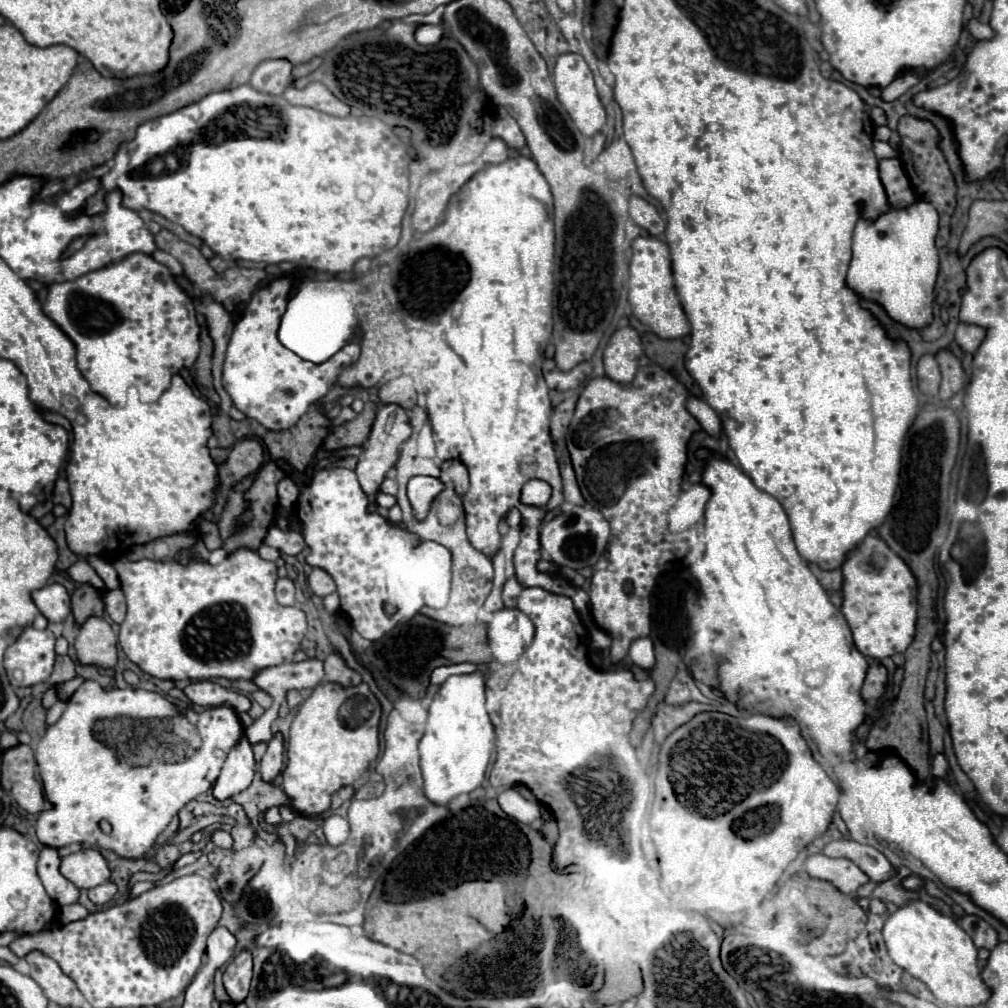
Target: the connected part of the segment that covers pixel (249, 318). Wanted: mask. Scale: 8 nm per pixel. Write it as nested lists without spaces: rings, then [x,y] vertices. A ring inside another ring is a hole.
[[[290,278],[274,280],[270,286],[260,288],[244,310],[244,316],[234,326],[232,340],[228,344],[223,366],[224,390],[230,394],[234,406],[248,418],[258,420],[268,430],[286,430],[294,426],[308,408],[318,402],[330,386],[336,382],[338,372],[350,366],[360,356],[358,344],[344,346],[336,356],[324,364],[312,364],[286,350],[278,338],[278,324],[286,310],[288,292],[292,288]]]

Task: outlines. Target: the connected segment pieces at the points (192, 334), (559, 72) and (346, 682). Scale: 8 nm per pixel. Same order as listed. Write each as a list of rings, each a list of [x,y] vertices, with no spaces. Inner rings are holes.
[[[130,254],[116,264],[88,272],[76,280],[52,284],[44,302],[44,312],[76,344],[80,372],[90,382],[92,390],[102,394],[112,406],[126,404],[130,386],[138,388],[142,402],[156,402],[170,386],[170,378],[180,372],[180,368],[190,368],[200,352],[200,326],[192,300],[174,282],[168,268],[148,254]]]
[[[572,52],[558,56],[552,76],[554,76],[554,86],[556,86],[558,100],[562,102],[562,106],[566,108],[566,112],[570,114],[570,118],[574,120],[574,124],[578,126],[578,130],[584,136],[598,134],[600,128],[606,122],[606,112],[604,112],[604,106],[602,106],[602,102],[598,98],[592,72],[590,72],[588,64],[584,62],[584,58],[580,54],[572,54]]]
[[[332,652],[326,660],[324,660],[324,672],[326,672],[326,680],[332,684],[342,684],[342,686],[358,686],[360,674],[356,674],[354,670],[350,670],[344,660]]]

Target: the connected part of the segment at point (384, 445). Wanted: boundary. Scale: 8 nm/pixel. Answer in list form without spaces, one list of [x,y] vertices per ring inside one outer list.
[[[388,404],[388,406],[380,406],[370,438],[366,442],[366,450],[362,454],[362,458],[356,464],[356,474],[358,474],[358,482],[362,486],[362,490],[366,492],[368,500],[370,500],[370,512],[376,512],[378,504],[376,504],[376,492],[382,484],[382,480],[386,478],[386,472],[396,464],[398,460],[398,446],[402,442],[406,442],[412,434],[412,426],[408,424],[408,414],[404,408],[396,406],[396,404]]]

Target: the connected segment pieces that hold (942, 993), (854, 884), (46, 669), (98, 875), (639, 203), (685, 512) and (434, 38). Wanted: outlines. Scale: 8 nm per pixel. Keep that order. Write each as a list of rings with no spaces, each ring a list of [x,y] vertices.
[[[912,900],[896,908],[884,921],[884,915],[866,912],[864,926],[868,922],[882,922],[882,936],[892,962],[904,968],[910,976],[922,980],[936,1000],[948,1006],[986,1004],[990,988],[980,978],[976,946],[972,938],[958,926],[958,922],[920,900]]]
[[[822,852],[808,856],[804,868],[810,878],[826,880],[842,894],[856,894],[856,890],[868,882],[868,876],[854,862],[846,858],[828,858]]]
[[[28,626],[18,634],[4,654],[4,668],[14,688],[32,688],[50,678],[56,662],[54,642],[50,630]]]
[[[94,848],[64,856],[60,860],[60,872],[76,888],[96,888],[110,878],[110,870],[104,856]]]
[[[630,196],[628,214],[630,214],[630,218],[632,218],[638,226],[646,228],[652,236],[660,236],[660,234],[664,232],[664,228],[666,228],[666,224],[664,224],[664,220],[660,218],[658,210],[656,210],[650,202],[646,202],[644,198],[640,198],[640,196]]]
[[[694,484],[688,490],[684,490],[674,508],[668,512],[668,526],[672,534],[678,534],[682,530],[688,530],[696,526],[704,518],[704,506],[710,498],[710,490],[702,484]]]
[[[422,24],[422,26],[418,26],[418,30],[416,30],[416,40],[418,40],[418,44],[436,44],[442,36],[444,36],[444,26],[442,26],[442,24],[438,24],[438,26]]]

